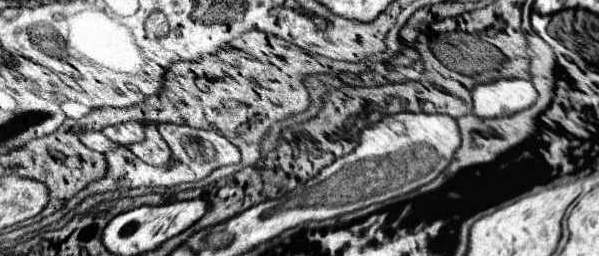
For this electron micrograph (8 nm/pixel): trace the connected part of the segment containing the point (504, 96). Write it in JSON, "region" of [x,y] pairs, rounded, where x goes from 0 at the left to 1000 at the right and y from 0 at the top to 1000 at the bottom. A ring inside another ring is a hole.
{"region":[[[830,313],[816,328],[800,328],[786,352],[790,430],[786,445],[800,461],[836,461],[856,453],[880,430],[893,391],[896,359],[883,313]]]}

